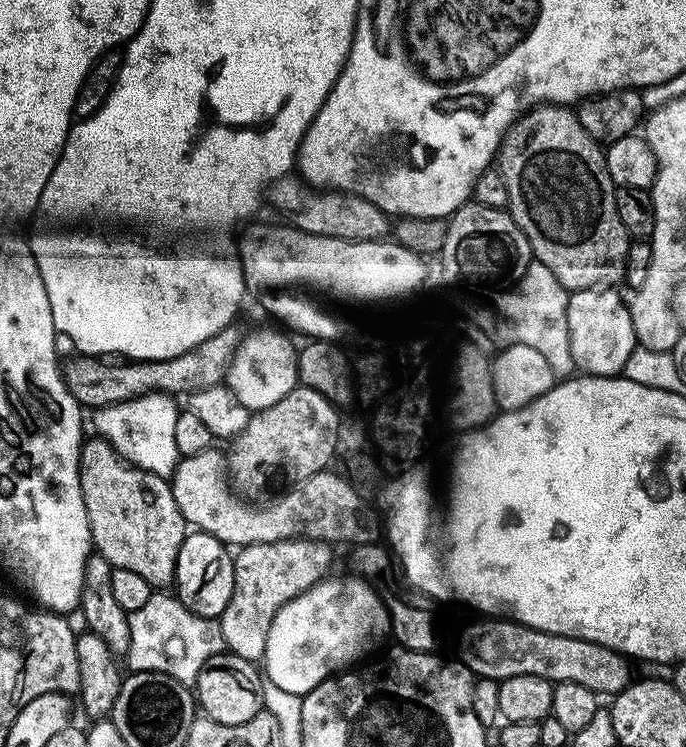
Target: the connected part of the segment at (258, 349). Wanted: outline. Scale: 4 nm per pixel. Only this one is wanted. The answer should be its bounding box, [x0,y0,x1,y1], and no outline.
[226,328,297,410]

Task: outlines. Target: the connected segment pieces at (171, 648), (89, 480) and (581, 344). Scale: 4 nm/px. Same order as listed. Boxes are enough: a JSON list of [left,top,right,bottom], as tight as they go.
[[126,594,225,682],[80,438,186,589],[568,288,638,377]]

